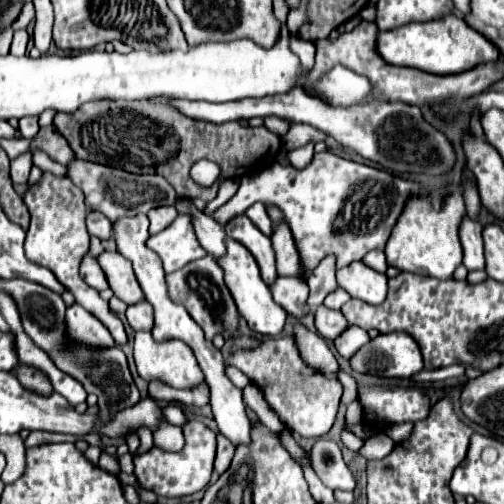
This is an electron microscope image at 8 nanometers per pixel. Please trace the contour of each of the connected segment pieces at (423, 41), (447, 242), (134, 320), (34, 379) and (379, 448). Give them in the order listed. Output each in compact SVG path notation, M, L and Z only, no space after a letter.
M454 15L434 23L406 23L390 31L380 31L376 37L376 51L390 65L414 67L434 75L452 75L466 71L466 67L474 67L474 63L486 63L500 57L498 49L484 35Z
M460 193L450 195L442 211L430 207L426 199L414 199L414 203L410 203L410 207L406 207L406 211L402 213L402 219L398 219L398 227L394 227L394 235L390 235L390 243L384 249L388 265L414 275L434 277L442 281L450 279L456 267L462 265L462 257L464 257L462 243L458 237L464 215L466 215L466 207Z
M146 301L130 305L126 309L126 319L134 331L150 331L152 327L152 307Z
M20 367L18 369L18 379L22 385L26 385L26 389L30 391L38 391L38 393L50 393L52 391L52 385L48 381L46 375L30 369L30 367Z
M372 435L370 439L366 439L360 453L366 459L376 461L376 459L384 459L386 455L390 455L394 451L394 447L396 447L396 443L388 435Z

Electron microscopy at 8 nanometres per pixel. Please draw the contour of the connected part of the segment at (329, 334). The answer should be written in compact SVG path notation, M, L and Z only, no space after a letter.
M320 305L316 309L316 329L324 339L336 339L338 335L342 335L348 329L348 325L350 323L342 315L342 311L334 311L324 305Z

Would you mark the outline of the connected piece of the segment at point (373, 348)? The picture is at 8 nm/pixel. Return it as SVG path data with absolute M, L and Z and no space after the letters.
M388 333L372 339L354 359L352 369L378 377L412 377L424 369L418 343L406 333Z

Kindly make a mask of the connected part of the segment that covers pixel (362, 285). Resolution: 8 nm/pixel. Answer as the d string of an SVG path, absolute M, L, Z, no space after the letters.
M362 261L342 267L336 275L342 289L370 305L380 305L388 295L388 277L366 267Z

